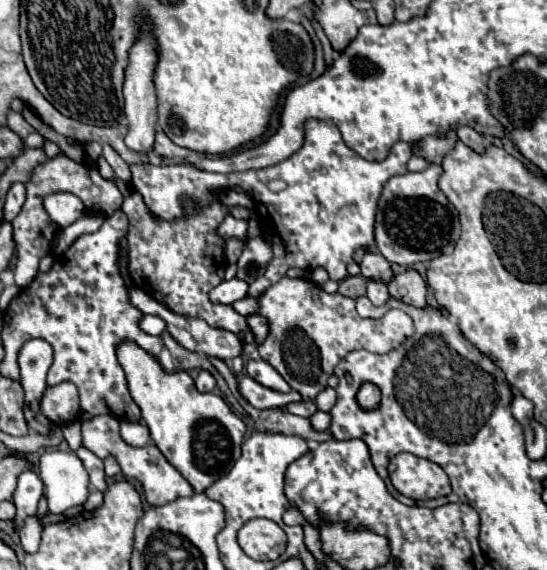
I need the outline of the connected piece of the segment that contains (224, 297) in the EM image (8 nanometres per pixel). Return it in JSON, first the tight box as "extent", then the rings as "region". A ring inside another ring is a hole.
{"extent":[210,279,248,303],"region":[[[230,279],[230,281],[222,281],[218,287],[214,287],[210,291],[210,301],[212,303],[234,303],[238,299],[244,299],[248,291],[248,283],[238,281],[238,279]]]}

